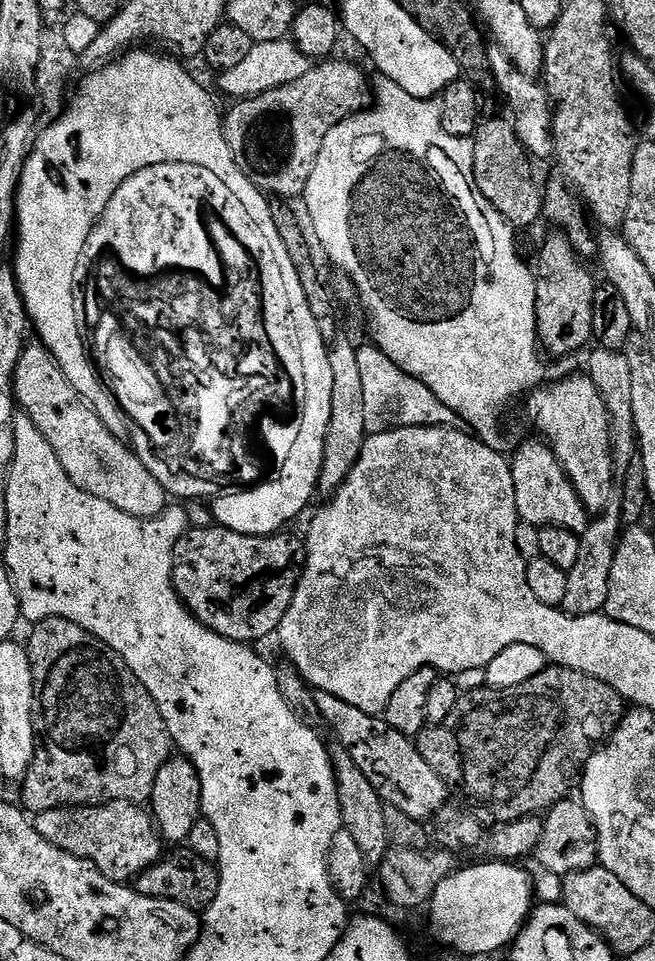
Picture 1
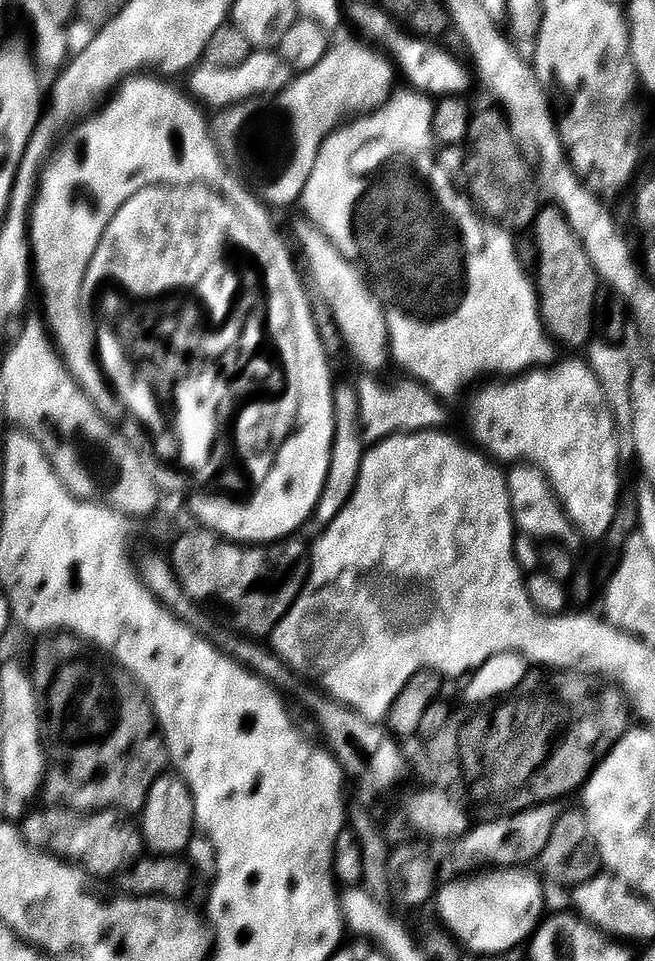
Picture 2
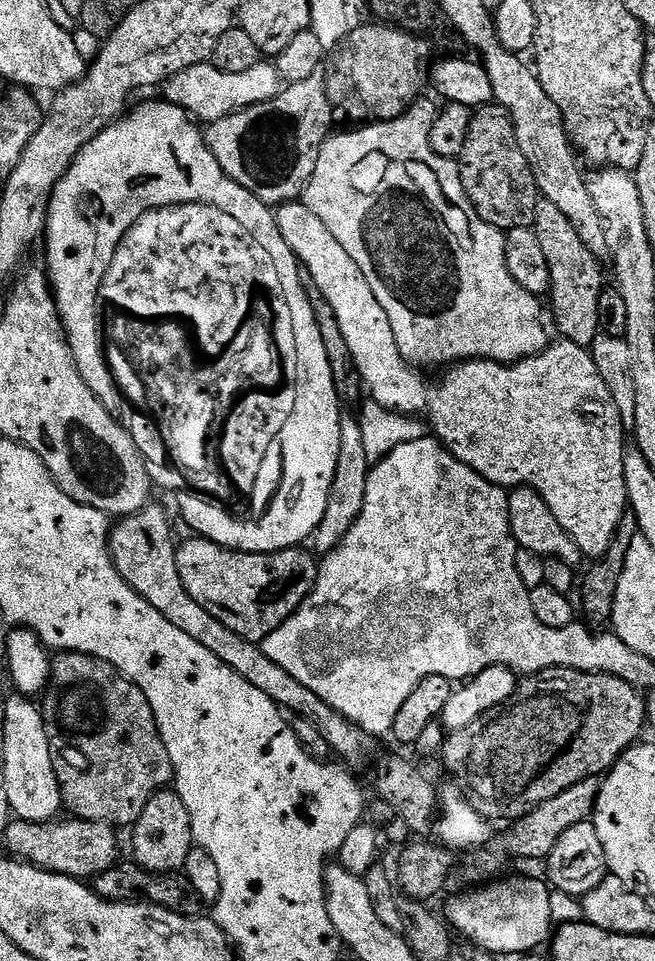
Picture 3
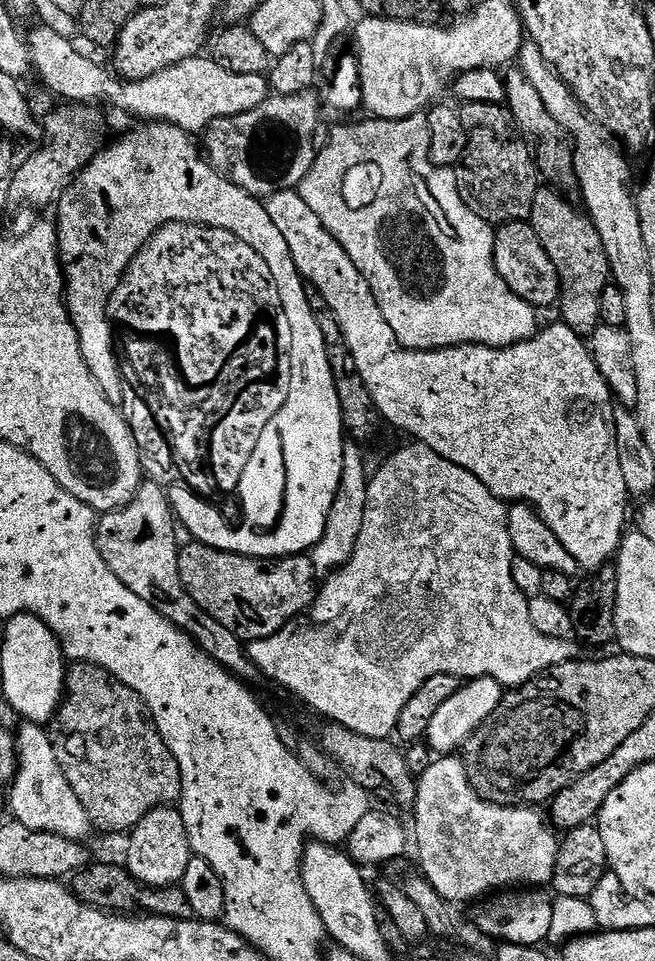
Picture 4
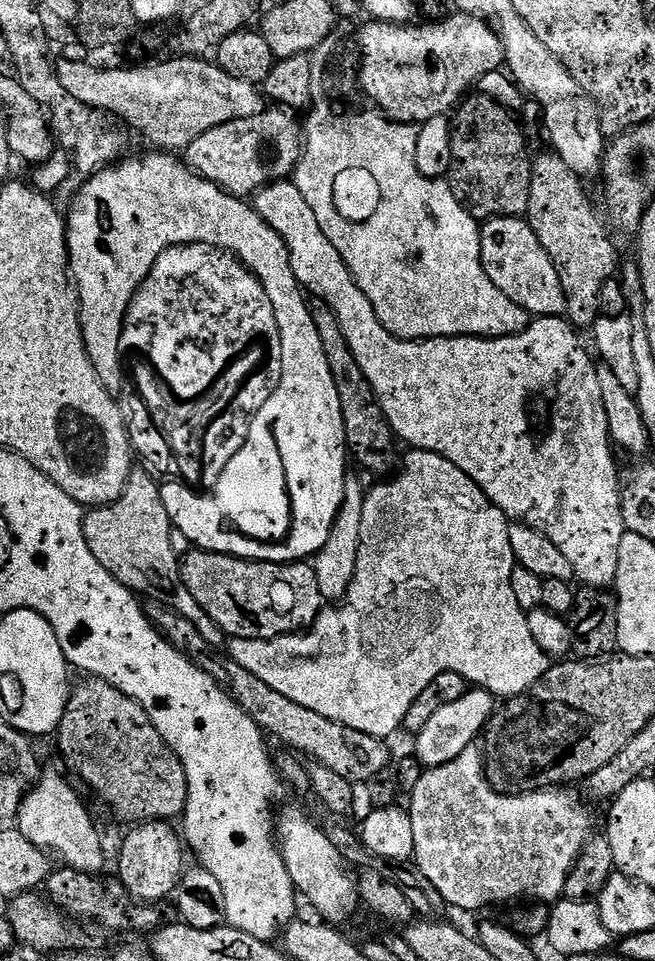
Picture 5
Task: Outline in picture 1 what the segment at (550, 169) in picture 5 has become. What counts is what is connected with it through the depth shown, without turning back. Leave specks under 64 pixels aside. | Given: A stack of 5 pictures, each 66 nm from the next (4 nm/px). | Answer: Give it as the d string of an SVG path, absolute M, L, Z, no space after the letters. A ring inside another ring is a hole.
M555 235L541 246L540 257L534 263L536 335L541 349L546 350L549 357L572 358L583 344L593 343L594 298L598 280L592 277L591 270L584 265L587 263L572 247L567 236Z

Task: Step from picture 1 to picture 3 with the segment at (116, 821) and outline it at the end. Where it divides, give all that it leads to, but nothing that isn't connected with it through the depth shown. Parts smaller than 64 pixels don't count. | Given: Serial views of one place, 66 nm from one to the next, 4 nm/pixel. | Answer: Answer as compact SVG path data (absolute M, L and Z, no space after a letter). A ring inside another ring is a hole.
M53 818L50 820L9 819L8 829L2 840L11 855L27 860L29 864L57 872L63 876L92 878L98 872L110 870L117 863L116 832L113 825L101 820L81 820L79 818Z

